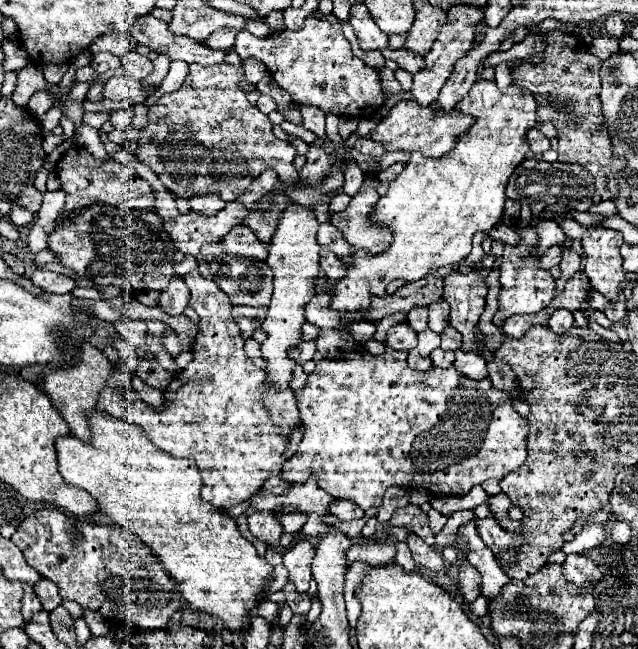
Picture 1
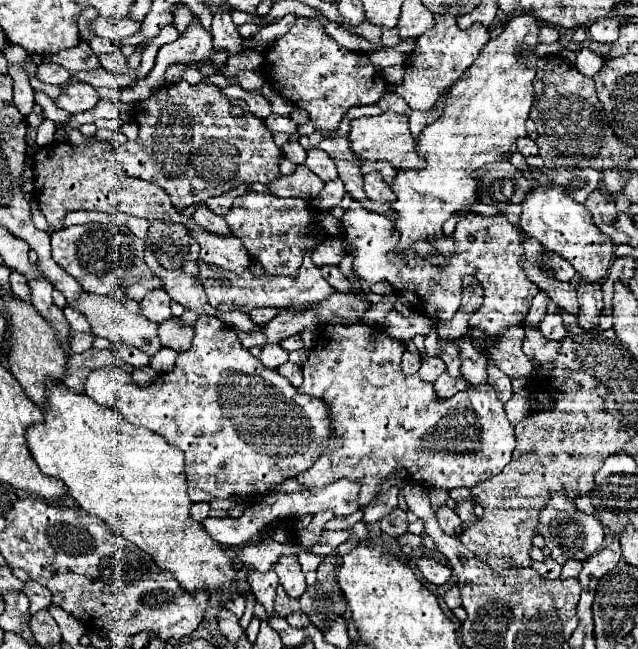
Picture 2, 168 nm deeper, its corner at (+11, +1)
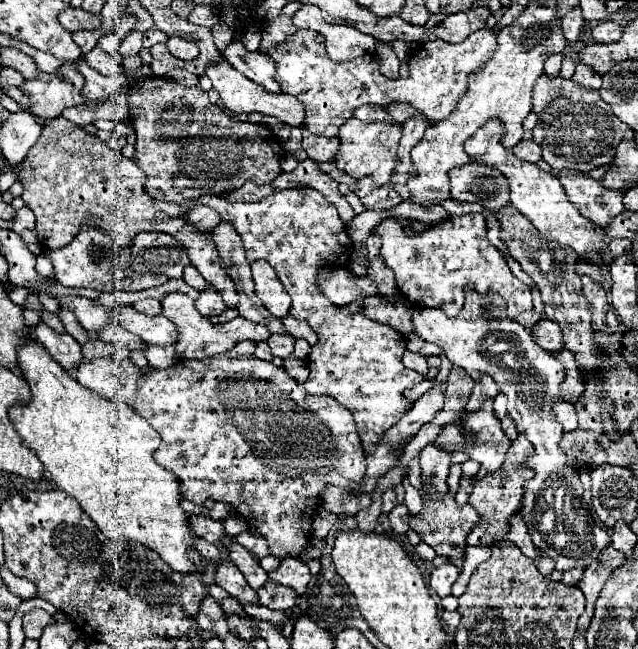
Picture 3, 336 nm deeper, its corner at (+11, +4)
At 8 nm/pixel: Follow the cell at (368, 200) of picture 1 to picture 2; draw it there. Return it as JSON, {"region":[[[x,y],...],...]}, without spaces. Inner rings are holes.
{"region":[[[353,201],[349,209],[345,209],[345,215],[341,219],[343,231],[343,247],[349,257],[353,257],[353,271],[367,283],[379,283],[389,281],[397,291],[411,291],[421,301],[417,309],[429,313],[431,319],[451,319],[455,311],[461,305],[461,277],[473,275],[479,279],[485,291],[485,299],[480,309],[469,320],[469,327],[483,329],[489,335],[501,335],[511,325],[519,325],[525,321],[531,299],[537,295],[539,287],[525,275],[525,269],[521,267],[521,259],[525,255],[523,251],[523,237],[525,231],[521,231],[519,225],[509,223],[505,215],[495,217],[481,217],[481,215],[467,215],[459,219],[457,229],[453,233],[457,249],[453,257],[449,257],[447,265],[437,267],[425,259],[415,259],[409,255],[409,259],[401,263],[393,263],[387,259],[387,253],[395,249],[397,243],[397,229],[393,227],[391,219],[369,211],[363,207],[361,201]]]}

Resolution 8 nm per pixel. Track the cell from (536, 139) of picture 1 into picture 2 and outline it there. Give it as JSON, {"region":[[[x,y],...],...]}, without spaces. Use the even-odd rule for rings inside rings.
{"region":[[[519,137],[517,139],[517,151],[521,155],[537,155],[537,143],[531,137]]]}

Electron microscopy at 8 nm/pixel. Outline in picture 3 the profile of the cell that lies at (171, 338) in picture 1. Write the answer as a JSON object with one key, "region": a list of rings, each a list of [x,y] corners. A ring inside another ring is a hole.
{"region":[[[165,294],[165,298],[161,300],[161,314],[169,320],[173,320],[173,324],[177,324],[181,336],[175,344],[177,348],[177,354],[183,356],[183,358],[197,358],[197,360],[203,360],[203,358],[209,358],[209,356],[217,356],[221,352],[229,352],[237,342],[241,340],[253,340],[253,342],[261,342],[261,340],[267,340],[271,336],[271,332],[263,326],[263,324],[257,324],[257,322],[251,322],[247,318],[241,318],[237,316],[235,320],[227,322],[227,324],[217,324],[213,326],[205,316],[201,316],[195,308],[195,302],[185,296],[185,294]]]}

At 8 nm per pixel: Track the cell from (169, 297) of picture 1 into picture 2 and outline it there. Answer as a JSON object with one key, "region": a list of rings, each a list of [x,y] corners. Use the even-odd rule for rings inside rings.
{"region":[[[153,289],[141,301],[141,313],[153,323],[163,323],[171,317],[169,303],[171,303],[171,297],[165,289]]]}

